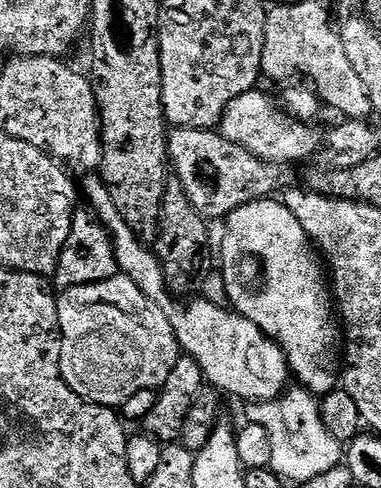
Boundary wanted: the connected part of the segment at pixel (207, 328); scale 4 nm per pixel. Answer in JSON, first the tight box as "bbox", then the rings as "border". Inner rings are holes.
{"bbox":[83,174,291,402],"border":[[[89,174],[85,180],[83,196],[89,199],[88,207],[92,209],[104,229],[113,240],[113,250],[117,259],[120,275],[131,278],[147,298],[151,298],[167,314],[171,326],[175,330],[178,349],[184,355],[193,357],[199,362],[206,381],[222,393],[230,392],[244,402],[260,402],[262,400],[275,400],[282,392],[286,391],[291,380],[289,362],[285,353],[277,342],[270,336],[265,336],[255,322],[243,318],[228,307],[220,308],[209,300],[193,298],[188,303],[174,298],[166,283],[165,270],[156,251],[143,242],[142,237],[127,226],[127,222],[115,210],[111,202],[111,194],[105,188],[105,181],[100,175]]]}

